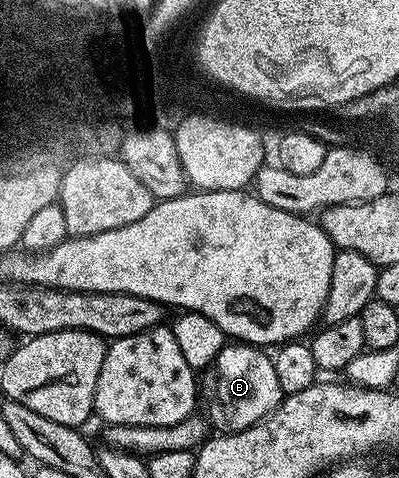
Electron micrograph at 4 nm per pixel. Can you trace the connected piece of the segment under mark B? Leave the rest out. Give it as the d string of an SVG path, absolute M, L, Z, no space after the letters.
M240 342L226 343L225 349L213 359L208 368L204 369L203 379L199 384L199 392L203 397L203 408L205 404L206 413L204 412L204 415L207 417L208 427L217 434L242 432L255 426L273 413L283 399L279 378L275 374L272 355L260 347Z

